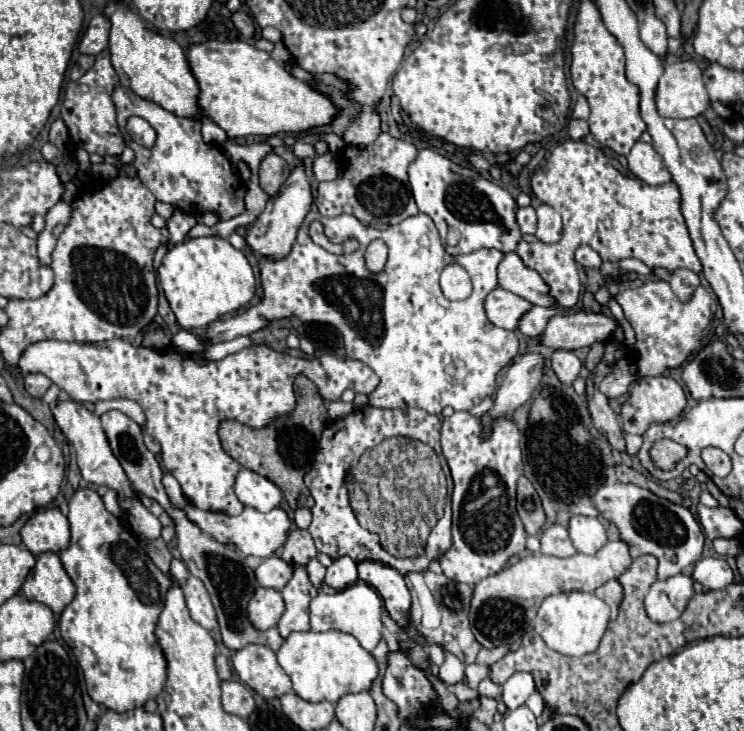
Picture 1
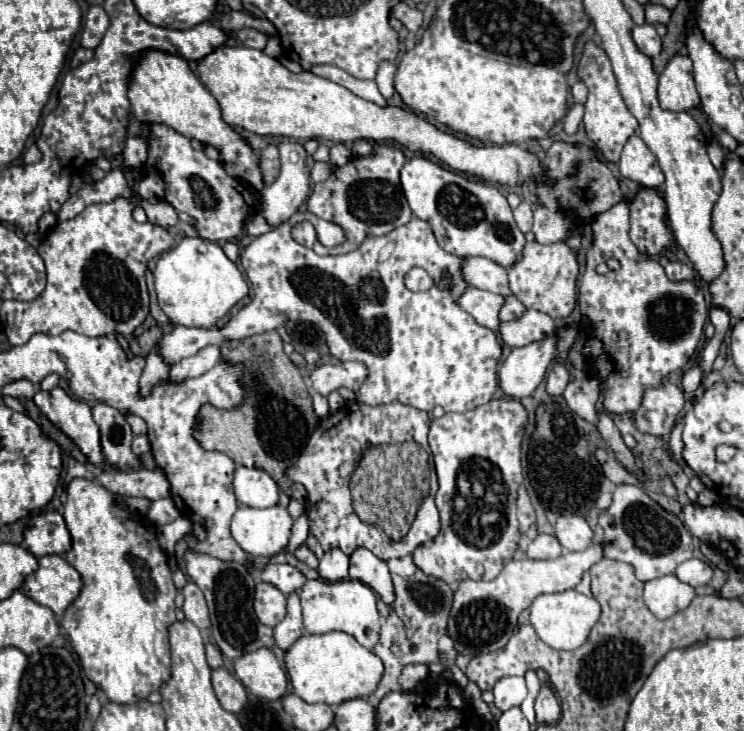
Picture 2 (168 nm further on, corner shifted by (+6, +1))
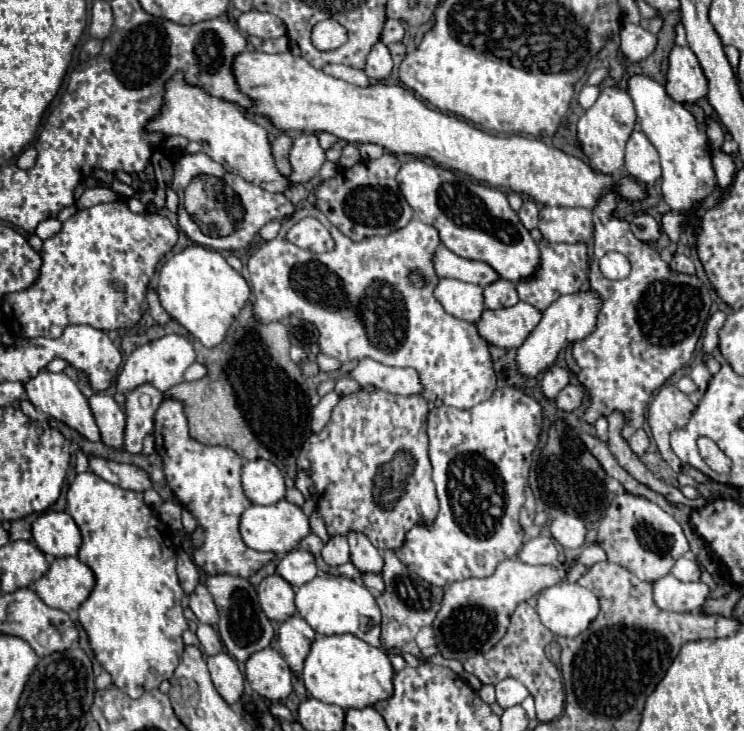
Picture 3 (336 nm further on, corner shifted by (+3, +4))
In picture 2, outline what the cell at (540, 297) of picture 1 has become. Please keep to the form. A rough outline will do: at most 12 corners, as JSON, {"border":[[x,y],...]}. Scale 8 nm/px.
{"border":[[467,257],[463,277],[471,287],[513,295],[507,269],[485,257]]}

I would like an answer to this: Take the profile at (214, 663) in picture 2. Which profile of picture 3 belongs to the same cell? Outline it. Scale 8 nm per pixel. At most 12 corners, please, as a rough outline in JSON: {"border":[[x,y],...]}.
{"border":[[198,624],[196,636],[206,656],[218,654],[222,642],[208,624]]}

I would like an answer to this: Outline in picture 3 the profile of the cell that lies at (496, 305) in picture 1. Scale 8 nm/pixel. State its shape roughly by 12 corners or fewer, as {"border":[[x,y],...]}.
{"border":[[438,280],[434,296],[448,314],[476,322],[482,288]]}

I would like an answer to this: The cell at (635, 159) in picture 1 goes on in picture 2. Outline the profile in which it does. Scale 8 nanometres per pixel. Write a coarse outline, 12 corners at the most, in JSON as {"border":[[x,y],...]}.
{"border":[[637,135],[619,159],[623,177],[643,187],[665,181],[655,155]]}

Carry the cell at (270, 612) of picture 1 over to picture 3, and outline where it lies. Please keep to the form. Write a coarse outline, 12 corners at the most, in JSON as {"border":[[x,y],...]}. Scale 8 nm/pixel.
{"border":[[278,574],[258,584],[270,620],[296,612],[294,588]]}

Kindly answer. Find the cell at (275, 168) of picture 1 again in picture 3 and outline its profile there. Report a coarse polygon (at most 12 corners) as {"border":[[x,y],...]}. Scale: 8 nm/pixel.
{"border":[[288,134],[272,142],[276,166],[284,176],[290,176],[288,160],[292,138]]}

